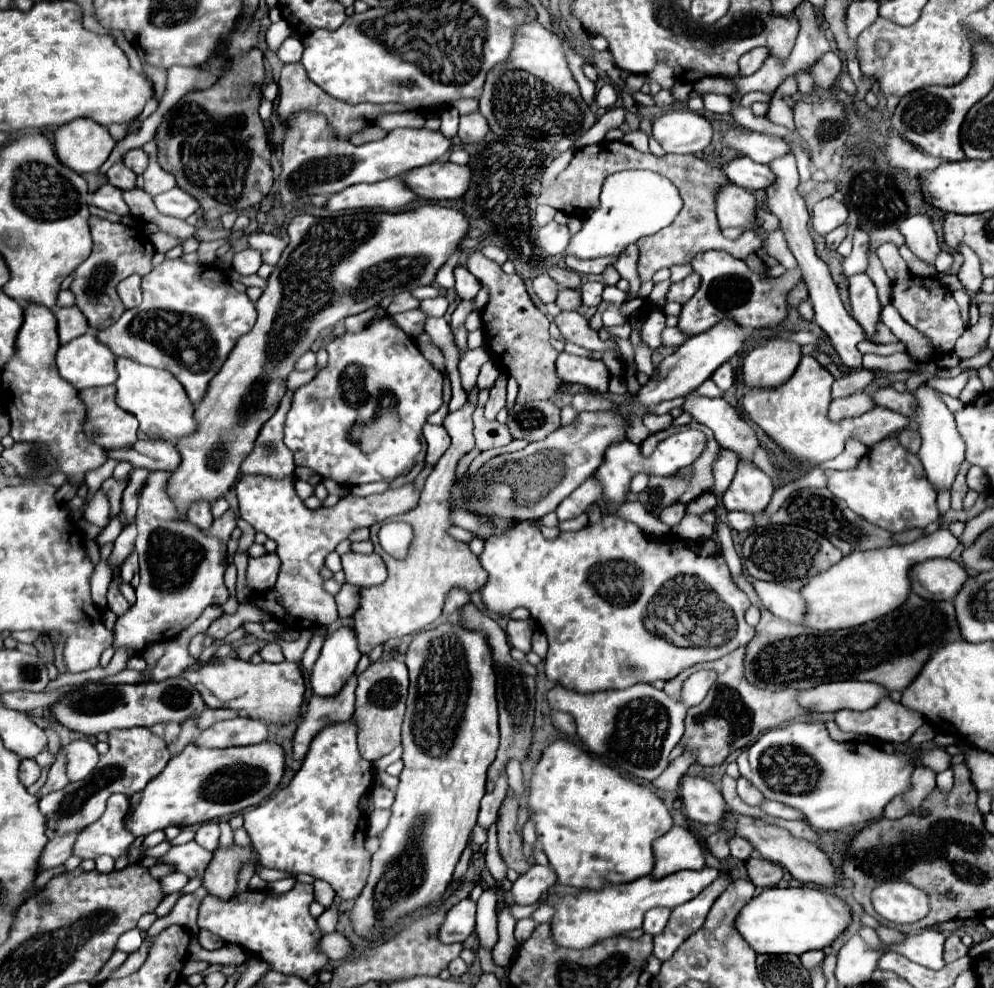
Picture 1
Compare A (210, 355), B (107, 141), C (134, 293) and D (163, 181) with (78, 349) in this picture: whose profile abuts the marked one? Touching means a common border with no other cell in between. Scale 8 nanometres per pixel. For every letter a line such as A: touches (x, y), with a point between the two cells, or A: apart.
A: touches (103, 344)
B: apart
C: apart
D: apart

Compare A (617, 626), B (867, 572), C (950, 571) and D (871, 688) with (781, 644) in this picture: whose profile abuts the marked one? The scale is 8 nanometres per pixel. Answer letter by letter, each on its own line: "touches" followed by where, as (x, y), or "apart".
A: touches (744, 592)
B: touches (860, 625)
C: touches (930, 599)
D: touches (848, 679)

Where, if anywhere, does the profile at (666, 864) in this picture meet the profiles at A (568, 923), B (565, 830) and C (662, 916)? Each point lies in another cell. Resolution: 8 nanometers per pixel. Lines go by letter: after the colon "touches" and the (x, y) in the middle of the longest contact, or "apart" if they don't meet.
A: touches (675, 872)
B: touches (651, 847)
C: apart

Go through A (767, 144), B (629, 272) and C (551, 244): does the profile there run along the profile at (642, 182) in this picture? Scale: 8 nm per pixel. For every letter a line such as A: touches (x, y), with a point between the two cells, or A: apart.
A: apart
B: touches (625, 246)
C: touches (568, 245)

